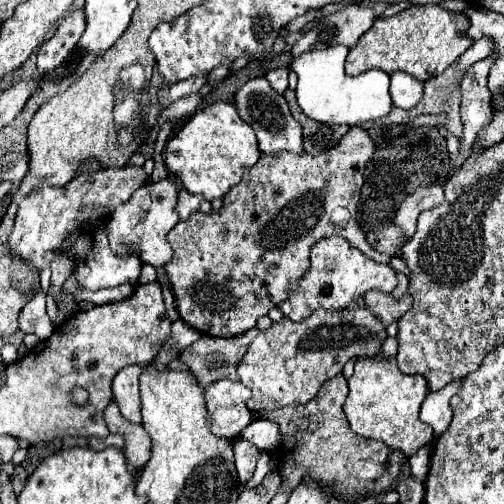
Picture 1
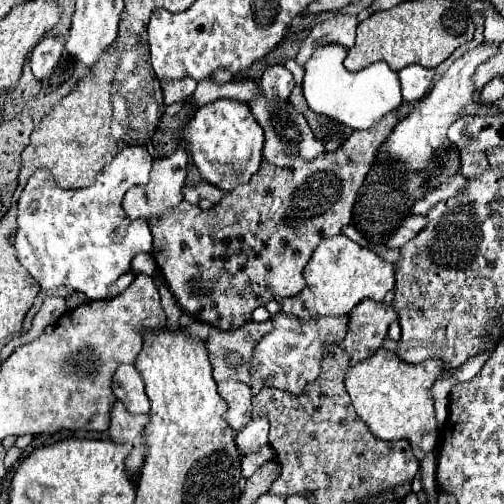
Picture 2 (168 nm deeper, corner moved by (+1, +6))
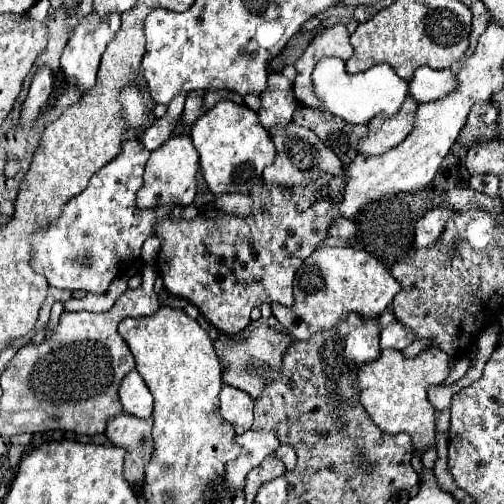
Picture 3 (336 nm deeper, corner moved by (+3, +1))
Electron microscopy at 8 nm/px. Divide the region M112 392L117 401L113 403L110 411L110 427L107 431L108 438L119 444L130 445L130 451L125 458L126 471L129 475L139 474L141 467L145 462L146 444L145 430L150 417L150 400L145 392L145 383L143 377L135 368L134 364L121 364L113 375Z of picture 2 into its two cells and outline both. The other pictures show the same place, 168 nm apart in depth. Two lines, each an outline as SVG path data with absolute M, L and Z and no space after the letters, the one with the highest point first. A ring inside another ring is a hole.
M121 364L113 375L112 392L131 414L150 412L150 400L145 392L143 377L134 364Z
M121 401L114 402L111 407L107 436L119 444L130 445L129 454L125 458L126 471L129 475L133 475L132 472L135 472L134 475L139 474L145 462L144 435L149 420L148 414L131 414Z

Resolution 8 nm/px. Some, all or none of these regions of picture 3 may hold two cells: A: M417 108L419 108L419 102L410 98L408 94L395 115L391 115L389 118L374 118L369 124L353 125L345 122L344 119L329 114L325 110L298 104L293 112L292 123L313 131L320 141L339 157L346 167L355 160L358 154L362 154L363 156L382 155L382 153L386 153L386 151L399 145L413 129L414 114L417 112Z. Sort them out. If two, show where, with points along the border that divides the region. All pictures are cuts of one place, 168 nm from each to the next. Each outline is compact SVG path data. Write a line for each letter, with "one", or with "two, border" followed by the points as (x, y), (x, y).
A: two, border (368, 124), (367, 134), (357, 144), (358, 153)

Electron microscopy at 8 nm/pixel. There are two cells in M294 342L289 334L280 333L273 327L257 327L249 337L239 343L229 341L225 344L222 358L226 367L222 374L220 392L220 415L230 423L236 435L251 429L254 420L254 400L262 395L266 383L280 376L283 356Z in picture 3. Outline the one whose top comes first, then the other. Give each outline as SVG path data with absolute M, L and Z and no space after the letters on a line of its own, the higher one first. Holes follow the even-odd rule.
M267 325L253 329L249 337L239 341L239 343L227 342L222 351L226 367L222 374L222 384L241 389L254 400L259 398L266 383L271 383L280 376L283 356L293 342L293 338L286 332L280 333L273 327L267 327Z
M222 384L219 409L220 415L233 426L236 435L251 429L254 420L254 399L245 391Z

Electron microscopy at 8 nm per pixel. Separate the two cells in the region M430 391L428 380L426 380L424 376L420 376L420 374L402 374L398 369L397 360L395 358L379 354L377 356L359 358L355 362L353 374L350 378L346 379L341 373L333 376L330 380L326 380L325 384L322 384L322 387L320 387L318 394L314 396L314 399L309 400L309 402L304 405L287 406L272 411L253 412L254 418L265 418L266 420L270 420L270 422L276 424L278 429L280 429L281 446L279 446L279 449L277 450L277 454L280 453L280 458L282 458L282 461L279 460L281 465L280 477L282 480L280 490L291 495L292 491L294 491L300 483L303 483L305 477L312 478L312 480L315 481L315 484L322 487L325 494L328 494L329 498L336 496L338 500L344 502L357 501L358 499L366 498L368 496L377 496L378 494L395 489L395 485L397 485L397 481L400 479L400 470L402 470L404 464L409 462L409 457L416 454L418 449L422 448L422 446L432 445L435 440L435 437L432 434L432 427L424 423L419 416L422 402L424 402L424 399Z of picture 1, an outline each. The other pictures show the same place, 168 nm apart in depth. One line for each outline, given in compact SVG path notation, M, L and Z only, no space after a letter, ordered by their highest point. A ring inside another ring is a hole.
M379 354L359 358L347 383L349 393L343 409L350 429L358 436L382 441L389 448L403 452L406 457L416 454L422 446L433 444L432 427L419 416L422 402L431 391L424 376L402 374L395 358Z
M338 374L326 380L313 400L301 406L287 406L272 411L253 412L254 418L265 418L277 425L280 429L281 446L277 450L280 453L281 465L280 477L282 480L281 491L291 495L305 477L310 477L315 484L322 487L328 497L336 496L338 500L357 501L368 496L377 496L384 492L395 489L400 479L402 466L409 462L409 457L401 451L389 448L382 441L358 436L349 426L348 419L344 413L343 405L348 397L349 388L345 376Z

